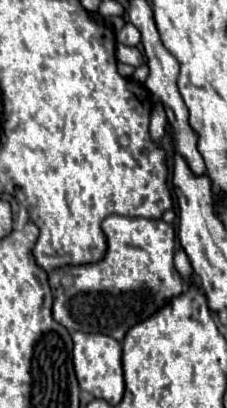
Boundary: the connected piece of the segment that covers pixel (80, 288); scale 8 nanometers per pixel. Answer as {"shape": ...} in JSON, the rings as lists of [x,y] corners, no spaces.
{"shape":[[[110,215],[104,219],[102,229],[108,239],[108,251],[102,261],[94,265],[62,267],[50,273],[50,287],[54,293],[54,319],[62,323],[68,331],[86,331],[86,333],[104,333],[122,341],[130,327],[142,323],[150,315],[156,315],[166,303],[184,293],[184,281],[174,267],[174,227],[162,219],[146,217],[124,217]]]}

